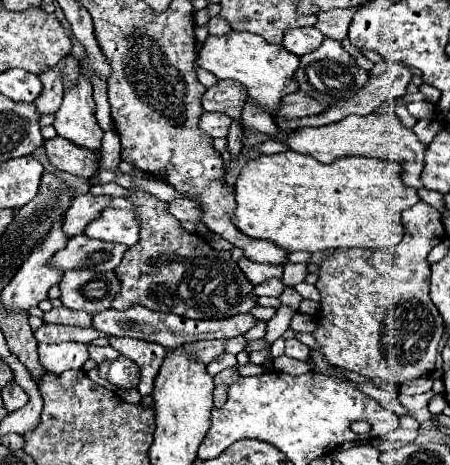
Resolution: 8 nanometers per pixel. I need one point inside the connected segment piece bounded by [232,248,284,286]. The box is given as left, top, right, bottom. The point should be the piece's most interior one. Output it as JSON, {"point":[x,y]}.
{"point":[256,273]}

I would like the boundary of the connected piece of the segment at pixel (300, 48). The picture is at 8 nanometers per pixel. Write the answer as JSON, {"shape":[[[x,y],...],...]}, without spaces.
{"shape":[[[290,28],[284,32],[284,42],[282,46],[296,54],[296,56],[304,56],[308,52],[314,52],[320,44],[322,44],[324,36],[322,32],[318,32],[318,28]]]}

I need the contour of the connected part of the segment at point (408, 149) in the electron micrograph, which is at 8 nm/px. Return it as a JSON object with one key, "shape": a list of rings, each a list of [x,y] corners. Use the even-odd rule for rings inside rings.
{"shape":[[[394,112],[376,116],[346,116],[344,120],[330,124],[330,126],[320,126],[320,128],[302,128],[296,130],[294,136],[286,138],[286,144],[300,152],[300,154],[310,154],[320,162],[334,162],[336,158],[342,156],[370,156],[370,158],[388,158],[394,162],[402,164],[404,170],[404,184],[412,188],[422,188],[420,182],[420,172],[424,168],[424,152],[426,144],[418,140],[414,130],[408,130],[402,126],[398,116]]]}

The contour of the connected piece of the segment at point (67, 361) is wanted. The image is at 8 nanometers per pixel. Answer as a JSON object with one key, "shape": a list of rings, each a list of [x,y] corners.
{"shape":[[[78,342],[40,344],[38,356],[40,356],[42,368],[52,374],[62,374],[66,370],[80,370],[82,364],[90,358],[88,346],[78,344]]]}

